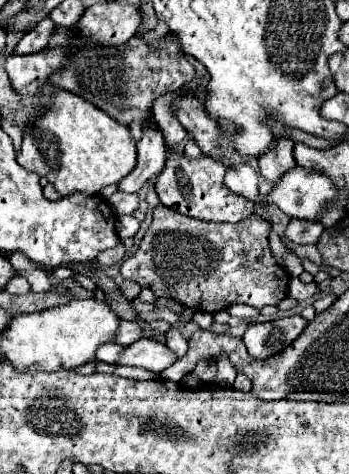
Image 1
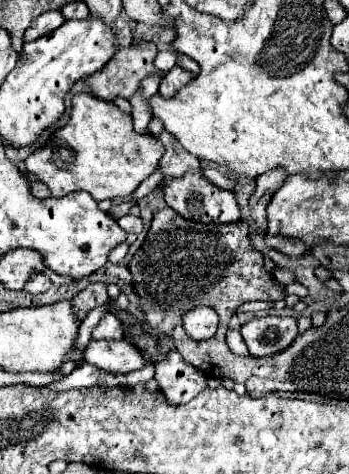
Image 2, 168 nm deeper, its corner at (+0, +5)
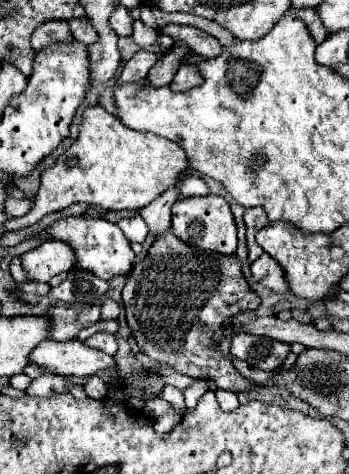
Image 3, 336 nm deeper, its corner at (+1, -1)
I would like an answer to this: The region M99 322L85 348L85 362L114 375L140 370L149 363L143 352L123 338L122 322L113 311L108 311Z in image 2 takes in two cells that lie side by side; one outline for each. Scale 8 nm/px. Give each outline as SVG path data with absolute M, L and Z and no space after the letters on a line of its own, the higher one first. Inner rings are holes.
M108 311L94 327L91 337L94 340L117 340L124 335L122 322L113 311Z
M126 339L94 340L84 351L84 361L98 370L114 375L131 373L147 365L148 359L143 352Z

